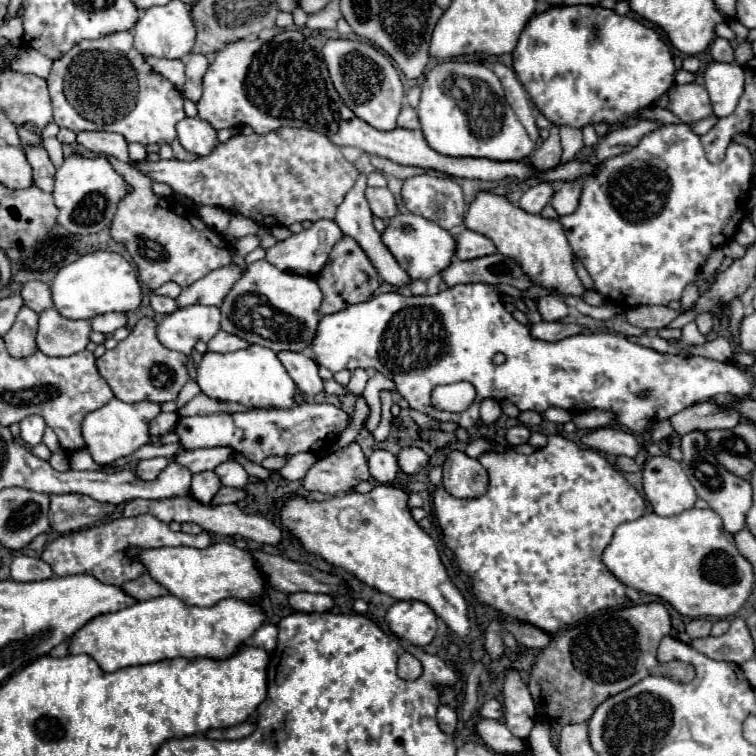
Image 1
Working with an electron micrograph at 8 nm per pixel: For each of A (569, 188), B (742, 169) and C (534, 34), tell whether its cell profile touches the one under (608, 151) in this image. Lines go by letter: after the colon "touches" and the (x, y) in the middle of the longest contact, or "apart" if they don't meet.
A: apart
B: touches (633, 148)
C: touches (629, 122)

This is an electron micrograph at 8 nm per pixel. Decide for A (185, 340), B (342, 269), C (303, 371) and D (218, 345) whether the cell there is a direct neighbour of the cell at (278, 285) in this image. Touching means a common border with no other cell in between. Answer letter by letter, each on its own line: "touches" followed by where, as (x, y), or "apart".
A: touches (220, 317)
B: touches (321, 293)
C: touches (294, 351)
D: touches (236, 335)

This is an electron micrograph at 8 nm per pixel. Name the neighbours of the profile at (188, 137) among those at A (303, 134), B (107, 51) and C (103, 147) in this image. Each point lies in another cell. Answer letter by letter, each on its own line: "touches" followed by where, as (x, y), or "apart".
A: touches (210, 153)
B: touches (177, 124)
C: apart

